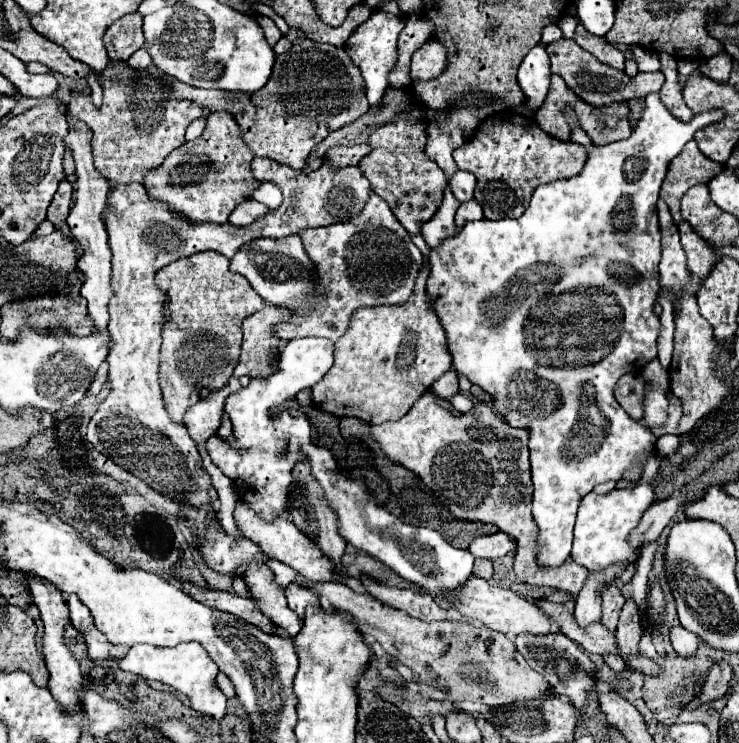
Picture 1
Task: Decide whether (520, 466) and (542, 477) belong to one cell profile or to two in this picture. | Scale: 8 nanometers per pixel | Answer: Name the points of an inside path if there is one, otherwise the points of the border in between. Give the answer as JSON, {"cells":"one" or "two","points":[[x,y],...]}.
{"cells":"two","points":[[502,415],[512,428],[526,429],[529,432],[528,448],[531,480],[533,482],[531,513],[537,526],[537,532]]}

